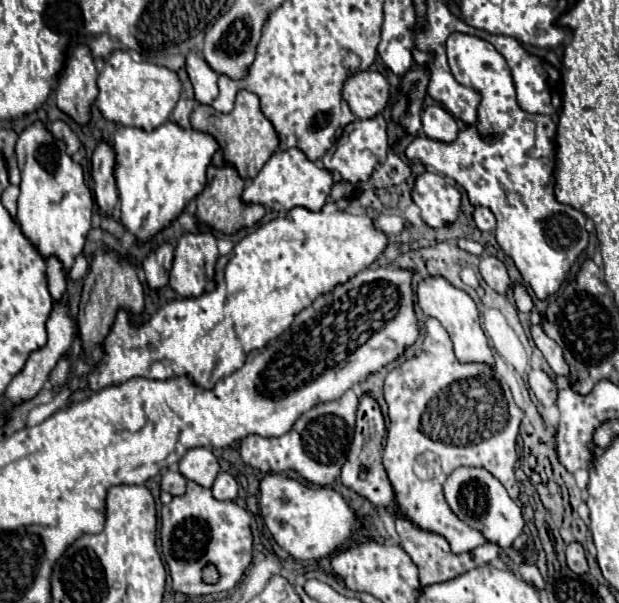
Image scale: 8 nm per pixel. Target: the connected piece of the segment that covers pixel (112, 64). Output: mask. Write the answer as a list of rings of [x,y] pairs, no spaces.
[[[115,50],[105,60],[105,66],[99,72],[99,96],[97,96],[95,104],[105,120],[111,120],[111,122],[117,122],[123,126],[155,130],[163,122],[169,120],[169,116],[181,96],[181,82],[175,72],[171,72],[163,66],[155,66],[151,62],[138,62],[147,60],[143,55],[142,59],[140,57],[139,60],[133,60],[132,51]]]

